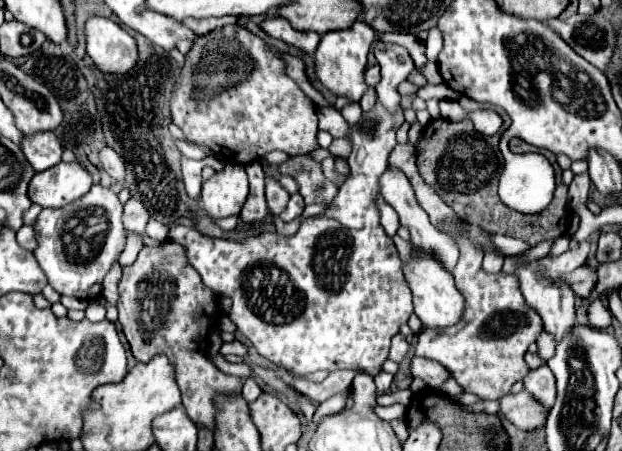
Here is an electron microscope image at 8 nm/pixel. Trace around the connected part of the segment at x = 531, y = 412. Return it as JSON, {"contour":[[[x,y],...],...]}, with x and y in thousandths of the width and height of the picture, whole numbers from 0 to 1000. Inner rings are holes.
{"contour":[[[838,867],[831,876],[815,871],[799,889],[802,889],[802,916],[809,916],[838,956],[857,956],[867,942],[873,942],[873,933],[876,933],[879,907],[873,907],[844,867]]]}

